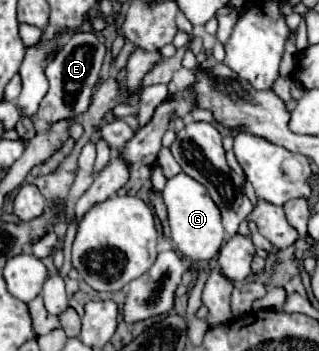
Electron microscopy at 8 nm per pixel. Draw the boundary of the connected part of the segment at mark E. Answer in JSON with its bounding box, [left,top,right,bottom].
[35,32,105,124]

